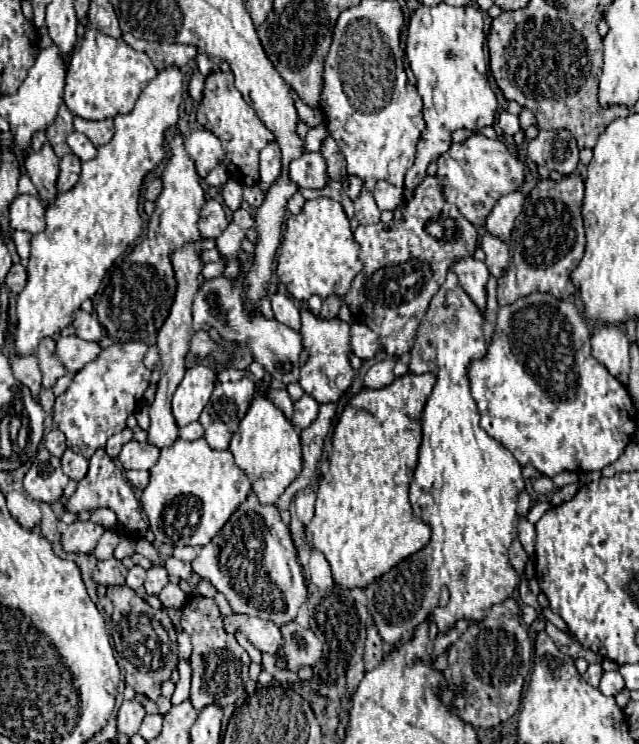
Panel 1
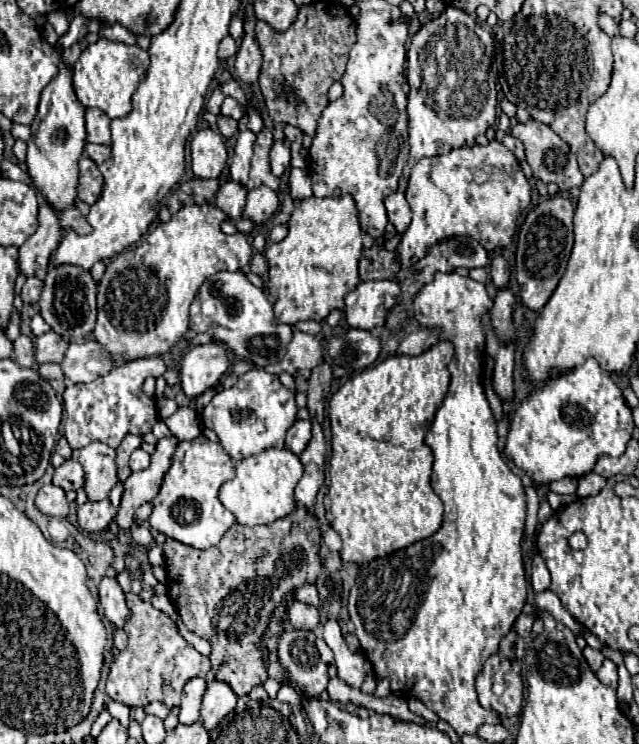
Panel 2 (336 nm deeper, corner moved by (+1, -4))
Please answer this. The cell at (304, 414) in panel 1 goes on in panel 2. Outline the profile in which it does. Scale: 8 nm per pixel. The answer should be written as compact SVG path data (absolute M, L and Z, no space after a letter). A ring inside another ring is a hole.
M297 419L289 431L287 431L287 439L285 439L285 445L295 453L295 455L301 455L301 451L307 447L311 439L311 423L309 421L303 421L303 419Z

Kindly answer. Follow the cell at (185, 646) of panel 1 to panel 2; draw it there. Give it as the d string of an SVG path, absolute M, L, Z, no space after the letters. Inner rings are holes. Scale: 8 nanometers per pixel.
M201 677L189 679L183 687L183 695L181 695L181 705L179 705L179 723L183 725L193 725L195 721L199 721L199 707L201 707L201 699L205 693L207 681Z

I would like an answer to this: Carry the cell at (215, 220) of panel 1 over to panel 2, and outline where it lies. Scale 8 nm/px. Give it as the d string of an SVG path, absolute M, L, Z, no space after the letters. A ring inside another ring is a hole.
M225 181L221 185L221 189L215 195L215 205L229 217L229 219L239 219L245 207L245 187L241 187L239 183L229 183Z

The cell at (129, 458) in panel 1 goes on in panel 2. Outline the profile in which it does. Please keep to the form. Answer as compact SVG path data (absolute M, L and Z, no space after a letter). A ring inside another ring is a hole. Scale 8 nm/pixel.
M137 449L131 453L131 471L143 471L149 467L149 453L145 453L143 449Z

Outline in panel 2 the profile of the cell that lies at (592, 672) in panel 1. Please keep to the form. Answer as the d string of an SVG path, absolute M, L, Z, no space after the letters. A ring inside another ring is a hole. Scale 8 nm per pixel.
M585 647L583 649L583 655L585 655L585 659L587 659L587 663L589 663L589 667L591 667L591 671L595 673L599 667L601 667L601 663L603 663L603 655L601 655L601 651L595 651L595 649L591 649L591 647Z

